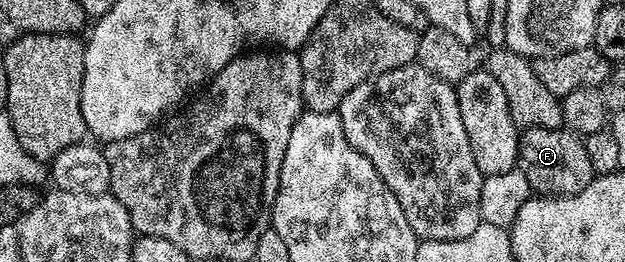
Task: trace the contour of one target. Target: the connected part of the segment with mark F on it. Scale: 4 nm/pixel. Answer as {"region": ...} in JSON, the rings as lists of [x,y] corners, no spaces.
{"region":[[[566,127],[558,129],[525,129],[519,134],[519,159],[517,168],[529,179],[532,194],[544,197],[568,197],[577,195],[577,191],[585,191],[589,183],[596,178],[596,173],[589,163],[586,143],[580,134],[572,133]]]}

